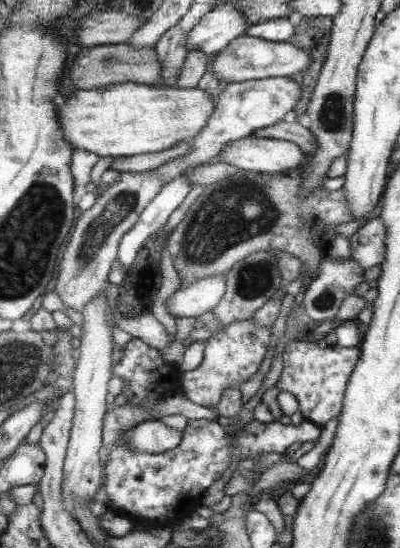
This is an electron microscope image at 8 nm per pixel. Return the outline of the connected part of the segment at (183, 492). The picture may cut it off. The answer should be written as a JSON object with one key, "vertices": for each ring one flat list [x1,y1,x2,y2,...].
{"vertices":[[188,419,180,443,174,449,156,455,126,447,124,434,132,428,134,427,126,427,114,441,103,469,108,508,115,514,125,515,132,522,144,519,148,525,168,527,175,522,185,521,202,505,202,494,222,477,234,457,242,457,244,462,260,453,283,455,294,442,316,442,322,426,306,419,296,426,279,421,260,423,252,420,240,431,232,431,218,424,217,419]]}

